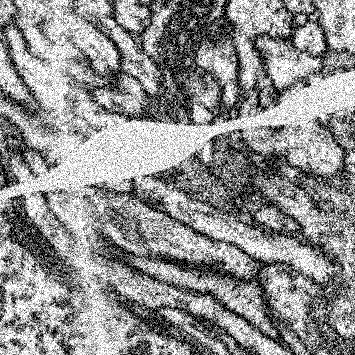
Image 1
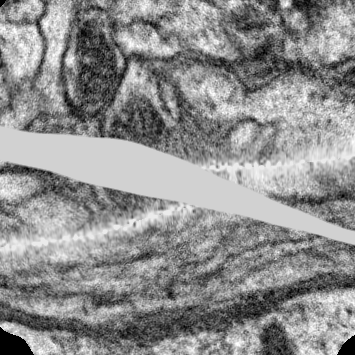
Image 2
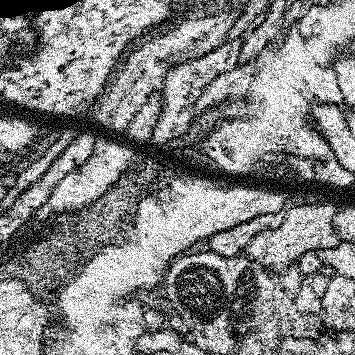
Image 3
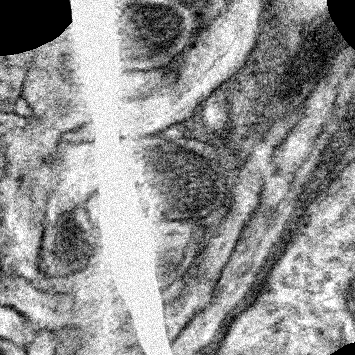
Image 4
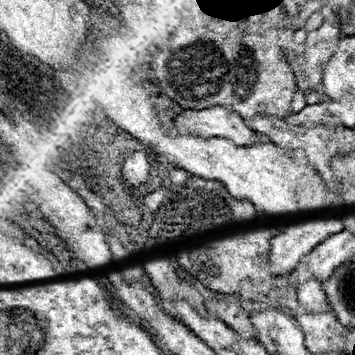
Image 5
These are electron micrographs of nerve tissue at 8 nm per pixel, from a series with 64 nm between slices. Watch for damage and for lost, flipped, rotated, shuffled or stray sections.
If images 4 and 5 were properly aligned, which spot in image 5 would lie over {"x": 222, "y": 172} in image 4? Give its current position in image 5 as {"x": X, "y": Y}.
{"x": 143, "y": 229}

